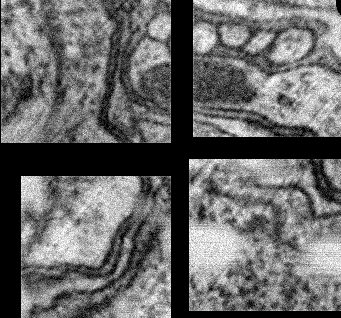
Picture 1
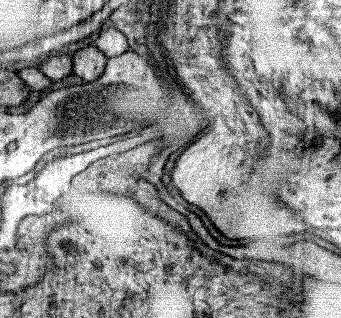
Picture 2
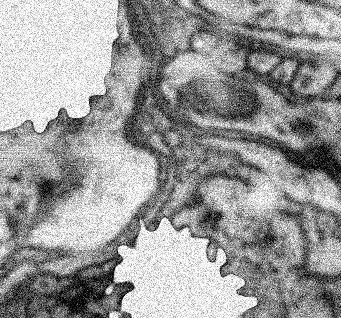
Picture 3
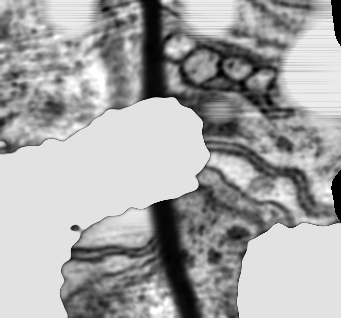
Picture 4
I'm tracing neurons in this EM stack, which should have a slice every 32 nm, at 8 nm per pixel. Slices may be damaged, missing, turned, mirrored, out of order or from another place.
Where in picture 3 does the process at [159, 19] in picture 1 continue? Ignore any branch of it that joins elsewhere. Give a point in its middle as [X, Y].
[203, 43]

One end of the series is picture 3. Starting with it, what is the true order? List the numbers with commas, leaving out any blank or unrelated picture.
3, 4, 2, 1

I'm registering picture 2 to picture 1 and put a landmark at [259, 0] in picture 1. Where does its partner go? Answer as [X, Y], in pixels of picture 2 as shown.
[32, 37]

